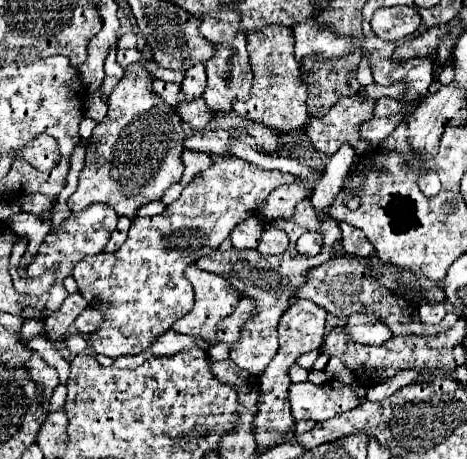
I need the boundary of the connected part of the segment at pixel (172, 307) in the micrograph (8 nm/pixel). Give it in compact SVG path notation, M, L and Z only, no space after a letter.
M224 156L216 160L208 170L194 176L194 180L182 190L180 198L166 206L164 214L136 218L126 242L116 252L102 252L80 260L72 272L78 284L78 292L82 292L82 296L104 314L104 324L100 326L96 336L90 336L94 350L110 358L140 354L160 334L172 330L174 322L186 316L194 304L194 290L192 284L188 284L188 280L184 278L184 268L194 264L200 256L218 250L218 246L230 236L236 224L244 222L250 216L256 216L256 210L262 206L270 192L292 182L298 182L298 178L292 174L282 174L280 170L264 170L236 156Z

